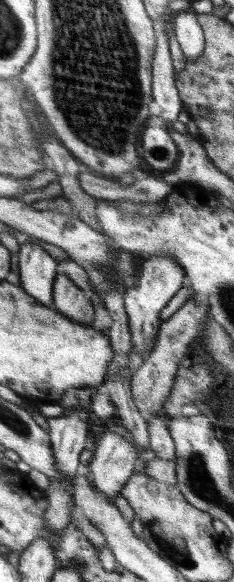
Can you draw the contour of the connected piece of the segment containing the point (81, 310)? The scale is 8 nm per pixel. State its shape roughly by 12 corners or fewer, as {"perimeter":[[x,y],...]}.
{"perimeter":[[65,274],[54,280],[51,308],[83,325],[94,322],[89,295]]}

